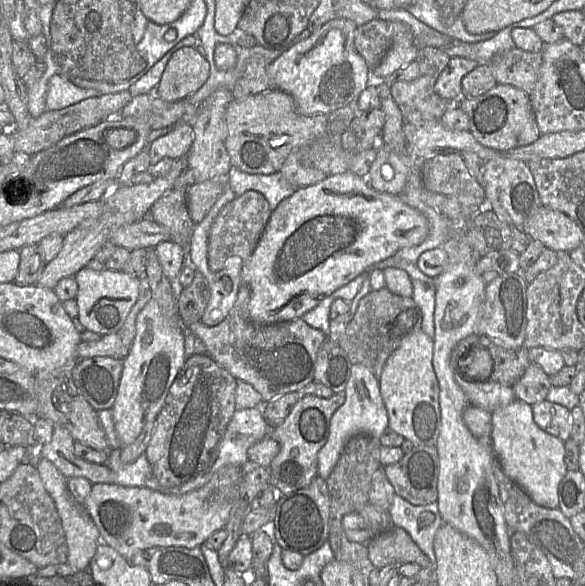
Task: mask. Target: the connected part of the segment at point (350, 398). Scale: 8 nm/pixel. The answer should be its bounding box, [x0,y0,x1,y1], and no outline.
[318,364,389,481]

